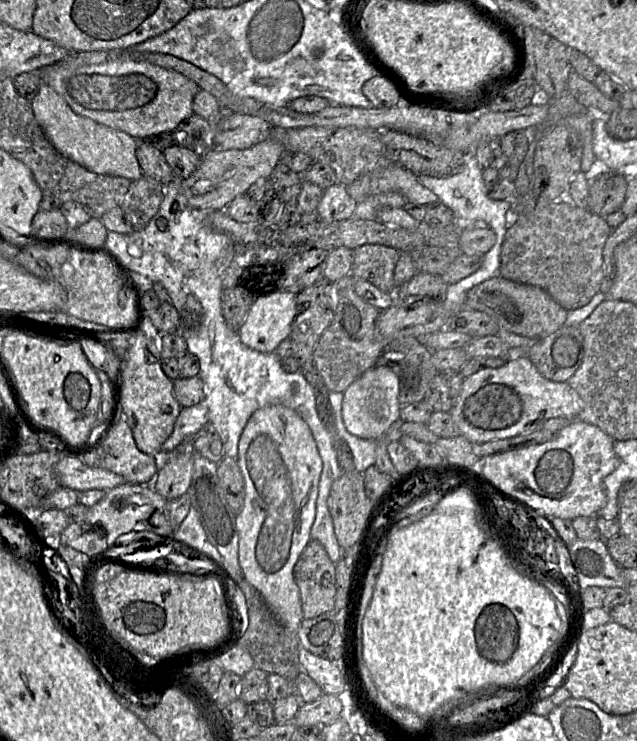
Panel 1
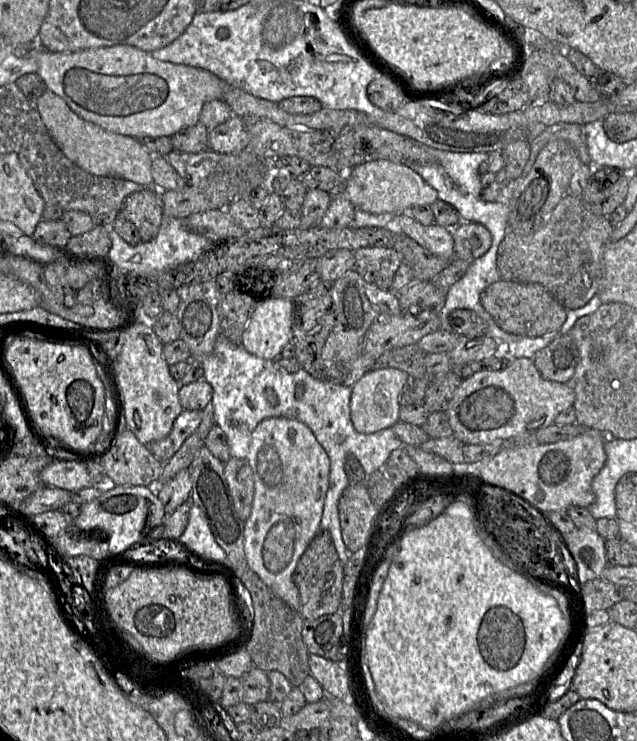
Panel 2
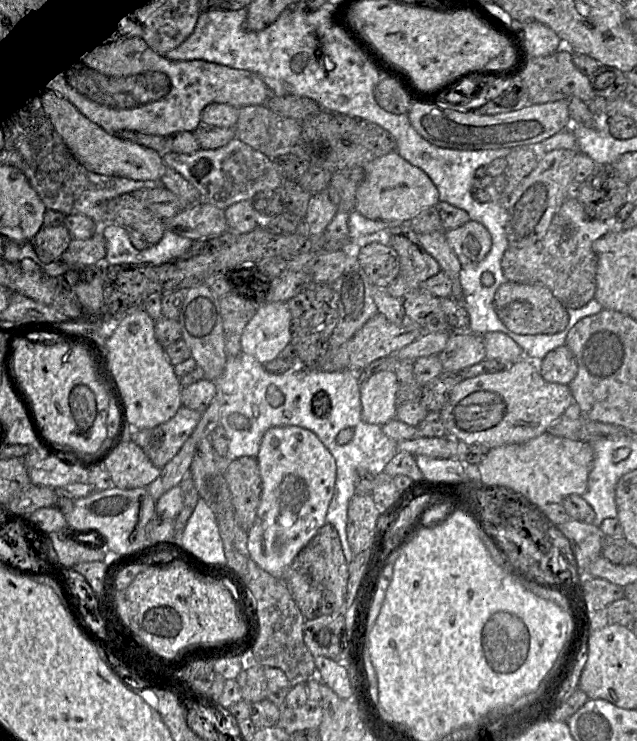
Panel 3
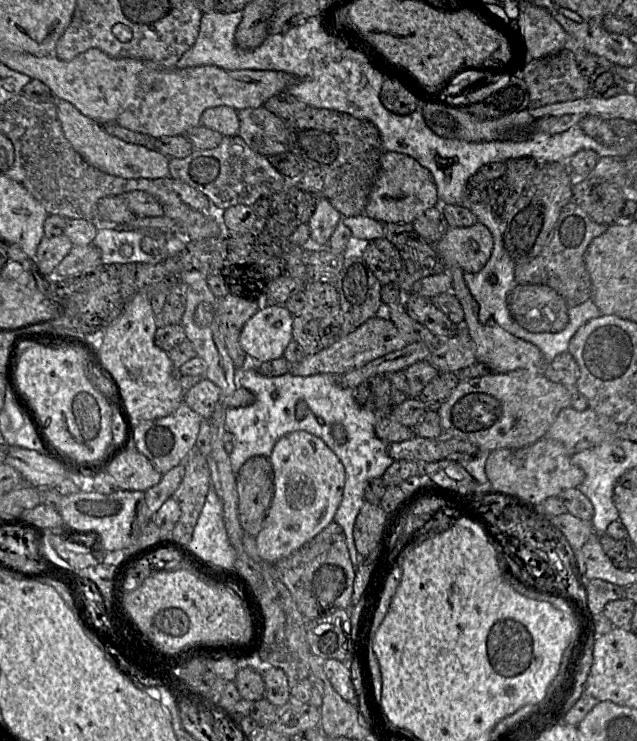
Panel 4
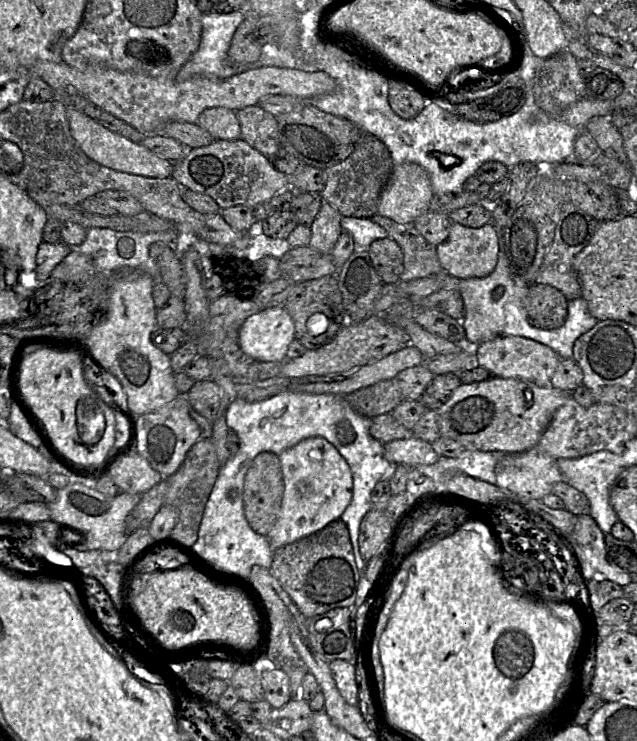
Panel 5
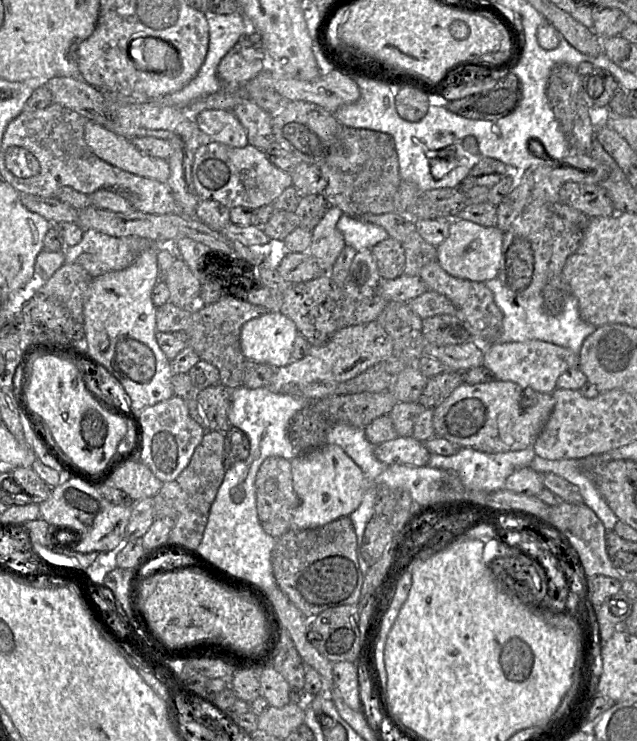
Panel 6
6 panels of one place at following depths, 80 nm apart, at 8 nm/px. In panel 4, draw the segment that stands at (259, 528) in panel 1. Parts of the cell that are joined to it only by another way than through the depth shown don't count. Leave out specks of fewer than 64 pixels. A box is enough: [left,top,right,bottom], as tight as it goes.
[255,431,346,563]

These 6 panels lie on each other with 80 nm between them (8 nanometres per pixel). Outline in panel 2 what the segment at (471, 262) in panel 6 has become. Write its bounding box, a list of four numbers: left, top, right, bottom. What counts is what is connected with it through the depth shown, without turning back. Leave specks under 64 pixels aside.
[452,222,492,261]

